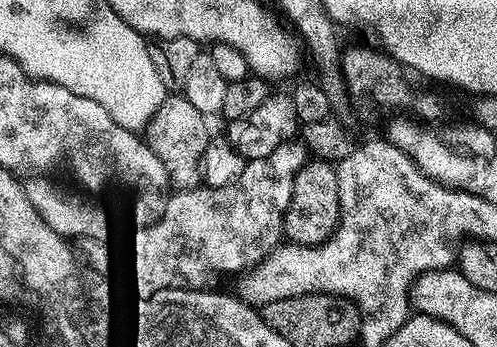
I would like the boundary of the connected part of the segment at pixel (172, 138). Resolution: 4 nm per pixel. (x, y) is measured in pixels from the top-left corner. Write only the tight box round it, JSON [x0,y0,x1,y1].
[144,96,212,190]

